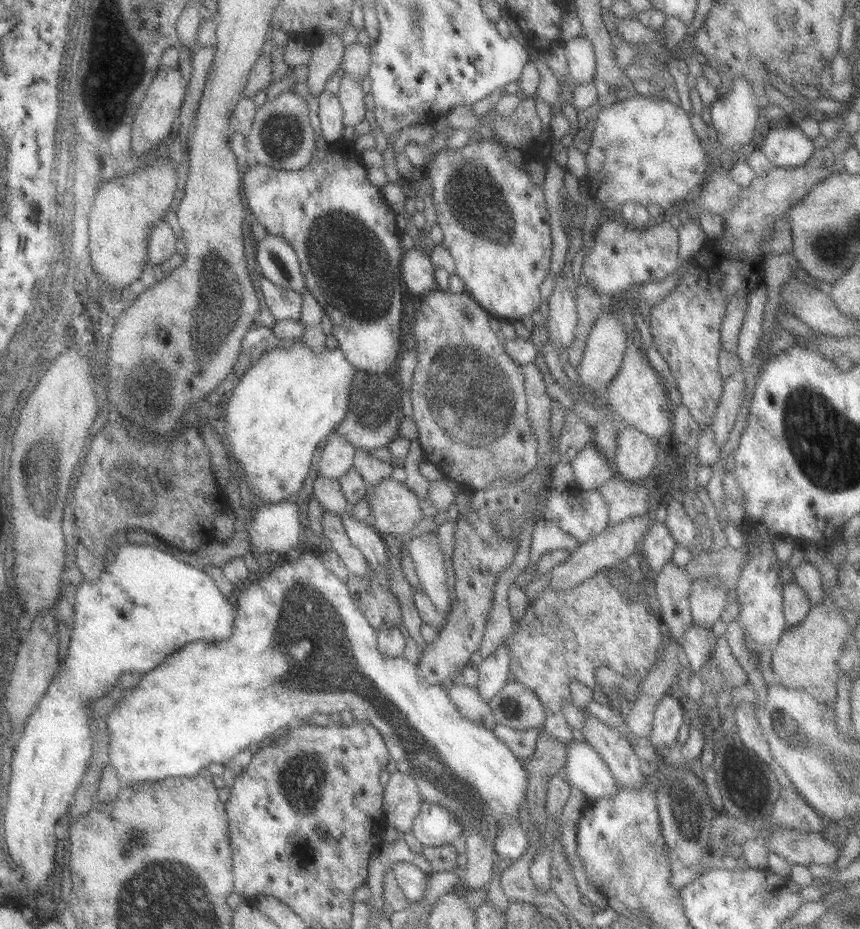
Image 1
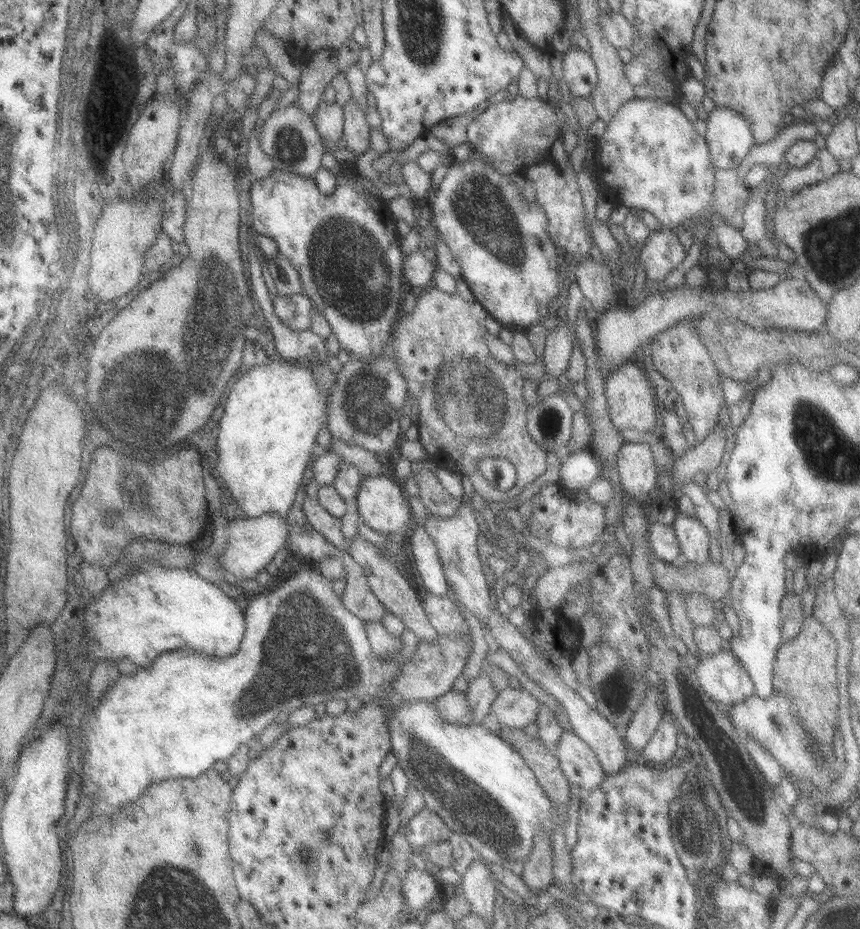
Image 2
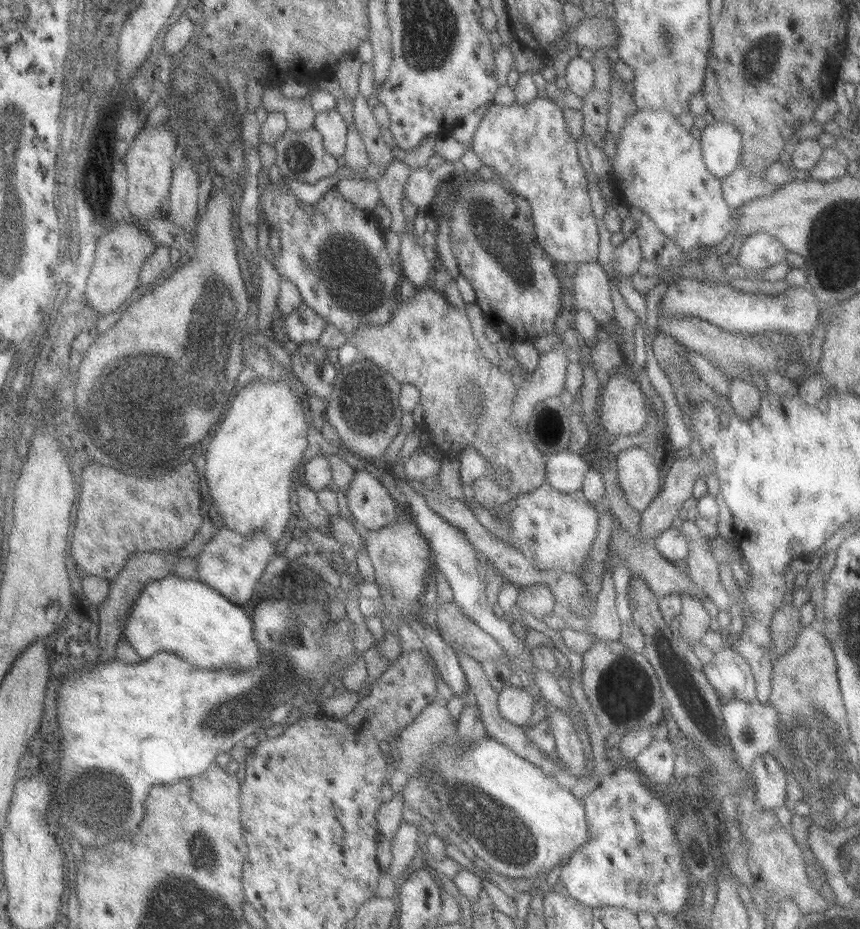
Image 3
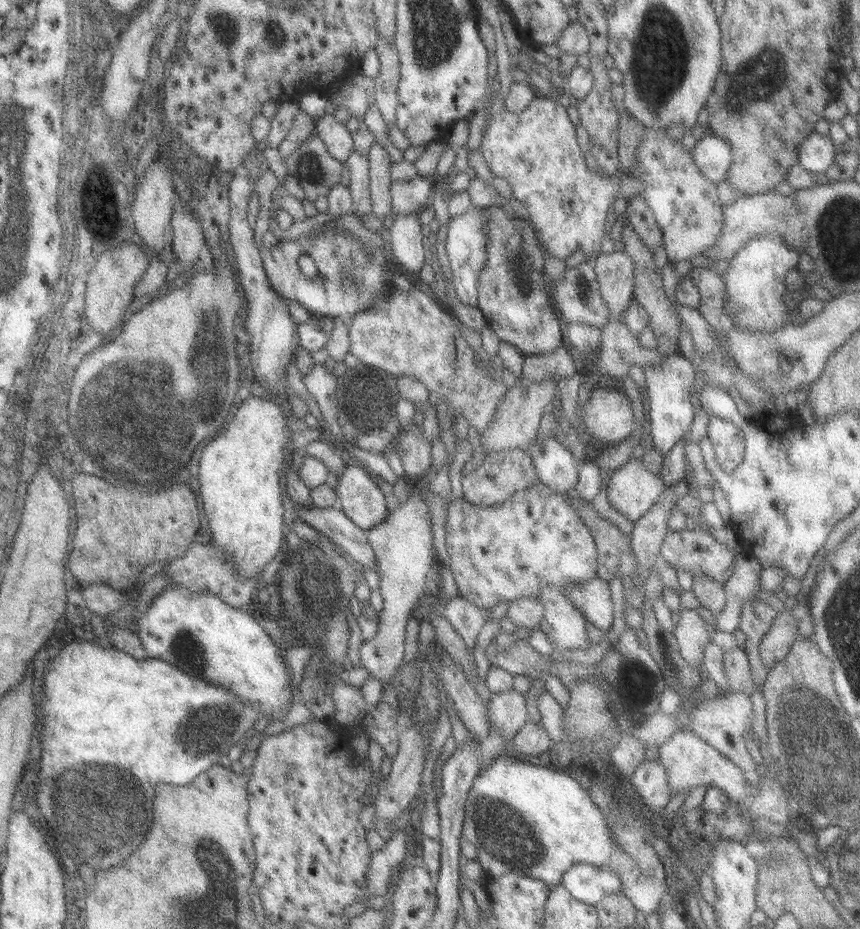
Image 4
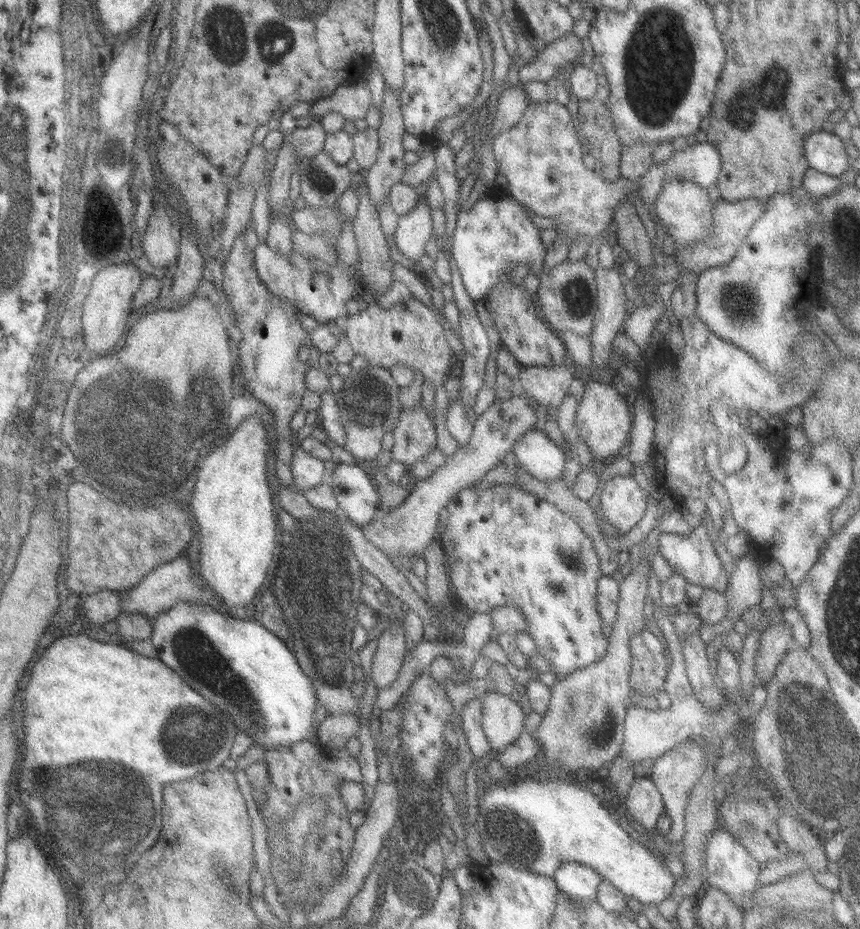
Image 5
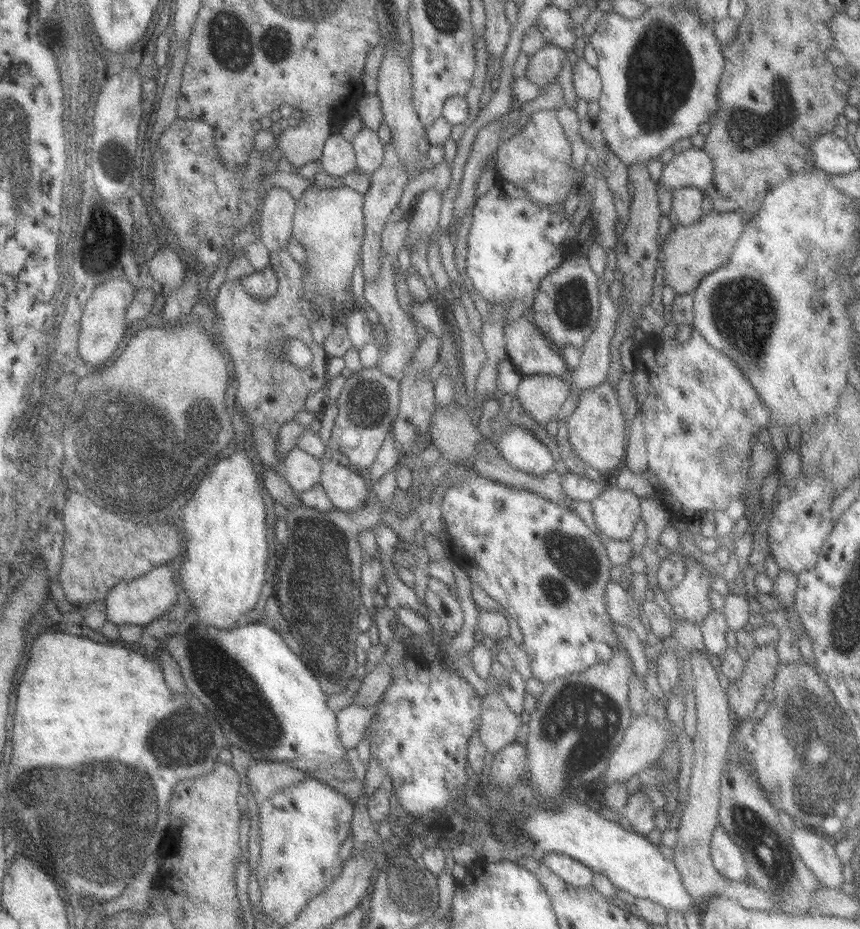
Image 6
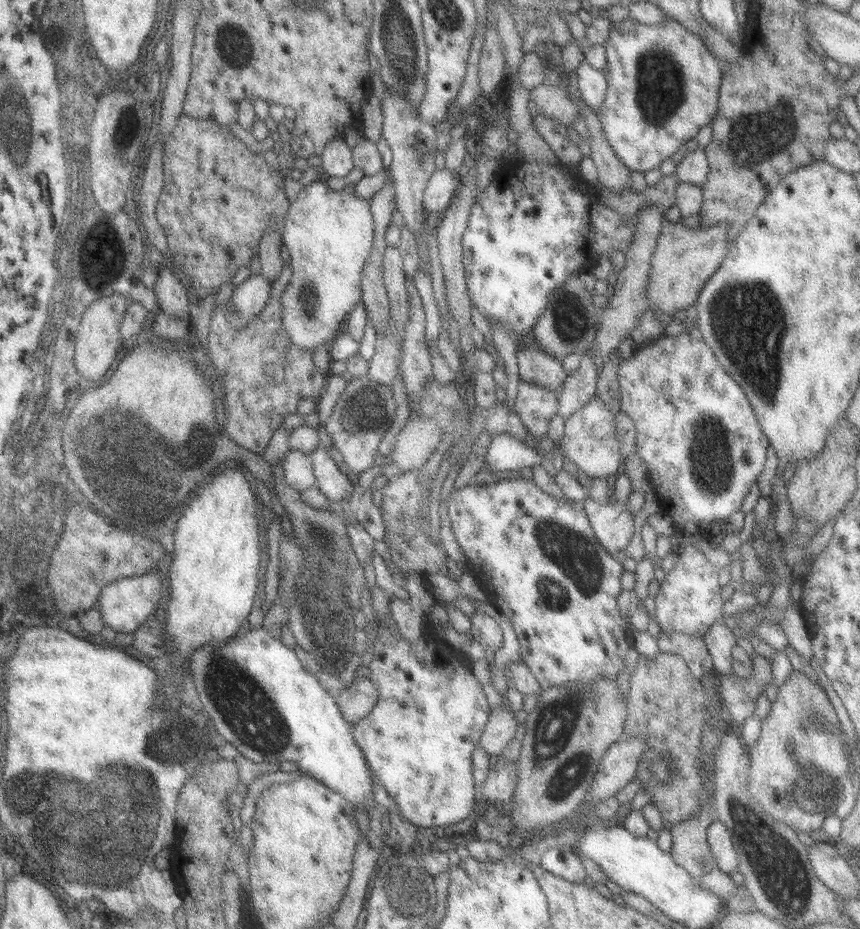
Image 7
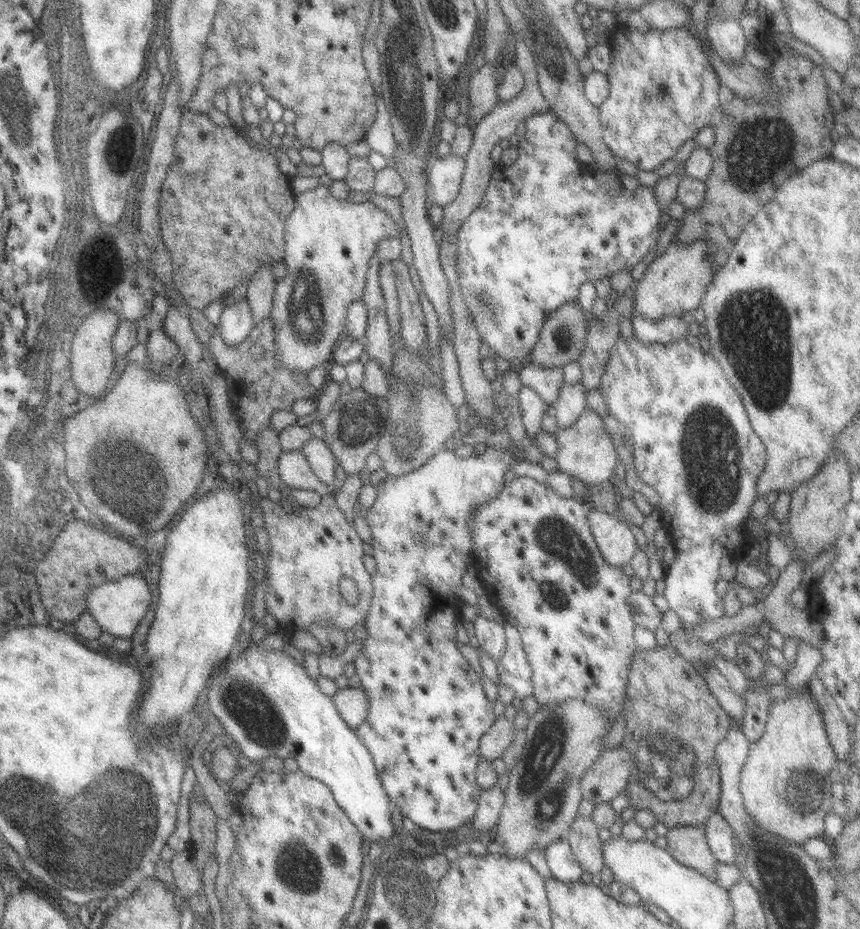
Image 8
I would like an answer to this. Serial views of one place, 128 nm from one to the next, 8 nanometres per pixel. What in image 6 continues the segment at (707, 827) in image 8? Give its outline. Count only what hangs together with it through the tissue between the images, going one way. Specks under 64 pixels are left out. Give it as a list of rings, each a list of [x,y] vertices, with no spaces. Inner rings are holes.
[[[719,824],[715,825],[711,833],[709,850],[712,866],[721,878],[729,882],[749,884],[744,855]]]

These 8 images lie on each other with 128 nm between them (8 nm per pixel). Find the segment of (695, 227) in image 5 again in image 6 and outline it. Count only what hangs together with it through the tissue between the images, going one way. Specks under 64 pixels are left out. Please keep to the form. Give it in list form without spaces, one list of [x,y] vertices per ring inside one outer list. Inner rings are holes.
[[[691,187],[680,188],[671,192],[671,212],[674,222],[678,225],[689,226],[697,222],[702,215],[702,192]]]

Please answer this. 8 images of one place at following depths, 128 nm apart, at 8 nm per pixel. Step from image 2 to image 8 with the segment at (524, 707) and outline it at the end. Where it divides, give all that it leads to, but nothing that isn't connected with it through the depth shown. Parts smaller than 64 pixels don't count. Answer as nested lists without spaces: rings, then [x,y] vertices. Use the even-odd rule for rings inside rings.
[[[505,717],[495,718],[493,724],[479,738],[477,752],[480,758],[491,762],[501,757],[503,750],[511,744],[515,732],[512,722]]]

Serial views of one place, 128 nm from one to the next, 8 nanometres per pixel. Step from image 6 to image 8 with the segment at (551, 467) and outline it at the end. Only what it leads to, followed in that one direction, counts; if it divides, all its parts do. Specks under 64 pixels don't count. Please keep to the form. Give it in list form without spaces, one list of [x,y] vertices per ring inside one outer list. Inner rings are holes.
[[[487,447],[483,451],[483,453],[479,453],[477,456],[471,455],[468,458],[458,458],[457,456],[455,456],[453,451],[450,452],[447,449],[442,448],[440,450],[437,450],[437,452],[435,452],[422,466],[419,466],[416,470],[410,471],[405,475],[400,475],[399,477],[393,477],[387,475],[387,477],[384,480],[375,481],[375,487],[376,487],[375,498],[374,501],[371,503],[371,506],[368,509],[366,509],[366,514],[364,519],[365,521],[367,521],[367,525],[369,526],[369,530],[371,531],[370,556],[372,556],[374,560],[375,572],[373,572],[373,574],[370,574],[370,581],[372,586],[372,599],[370,600],[369,603],[367,615],[362,623],[366,630],[365,640],[363,640],[363,642],[360,644],[361,648],[357,651],[357,654],[353,657],[352,662],[353,662],[353,668],[355,668],[354,675],[355,677],[357,677],[357,682],[359,683],[360,689],[364,690],[365,694],[367,694],[369,704],[368,704],[366,717],[363,719],[363,722],[361,722],[361,724],[359,724],[359,726],[354,729],[354,733],[357,735],[357,738],[360,739],[360,741],[363,743],[363,746],[369,751],[372,763],[374,764],[374,767],[376,768],[377,771],[377,776],[379,777],[381,786],[383,787],[385,794],[388,796],[388,800],[391,802],[392,805],[395,805],[397,806],[397,808],[399,808],[404,818],[410,820],[413,824],[415,824],[415,826],[418,826],[418,828],[421,830],[431,830],[431,832],[434,833],[443,831],[449,834],[449,832],[454,828],[457,828],[461,825],[469,824],[469,822],[472,820],[472,816],[474,815],[476,809],[476,800],[478,794],[481,791],[480,786],[476,783],[476,780],[474,779],[474,770],[476,764],[478,763],[478,759],[480,758],[477,752],[478,742],[479,742],[479,738],[481,738],[481,735],[493,724],[495,717],[493,715],[492,703],[490,703],[489,699],[485,696],[484,690],[482,689],[482,686],[479,682],[479,677],[474,673],[469,663],[467,663],[467,660],[461,655],[461,653],[459,653],[458,647],[460,646],[460,644],[457,641],[457,634],[455,633],[455,623],[458,621],[462,623],[460,616],[461,602],[459,601],[459,598],[457,598],[456,594],[453,592],[456,586],[460,586],[461,578],[463,578],[463,574],[465,574],[465,570],[467,570],[467,566],[471,565],[471,554],[472,554],[471,536],[469,536],[469,526],[467,526],[467,521],[469,521],[470,516],[472,516],[472,514],[474,514],[474,512],[478,510],[478,506],[481,506],[484,502],[489,502],[490,498],[495,498],[498,495],[498,491],[501,490],[501,487],[503,486],[503,483],[506,480],[505,474],[509,466],[515,464],[515,462],[516,462],[515,456],[512,456],[512,453],[510,453],[509,451],[505,451],[505,449],[501,449],[501,448],[497,449],[495,447]]]

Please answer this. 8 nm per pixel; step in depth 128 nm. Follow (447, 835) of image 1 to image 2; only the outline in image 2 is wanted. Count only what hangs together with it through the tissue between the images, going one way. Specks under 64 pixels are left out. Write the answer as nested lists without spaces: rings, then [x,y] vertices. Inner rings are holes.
[[[424,808],[414,814],[402,827],[403,838],[407,840],[409,846],[419,854],[419,850],[424,844],[446,840],[451,832],[443,821],[434,813]]]

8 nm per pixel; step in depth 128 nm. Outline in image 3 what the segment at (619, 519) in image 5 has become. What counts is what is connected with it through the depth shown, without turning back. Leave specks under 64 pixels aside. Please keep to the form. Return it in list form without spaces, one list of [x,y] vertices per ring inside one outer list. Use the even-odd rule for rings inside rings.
[[[645,446],[629,447],[614,458],[617,482],[626,503],[641,512],[659,492],[659,472]]]

